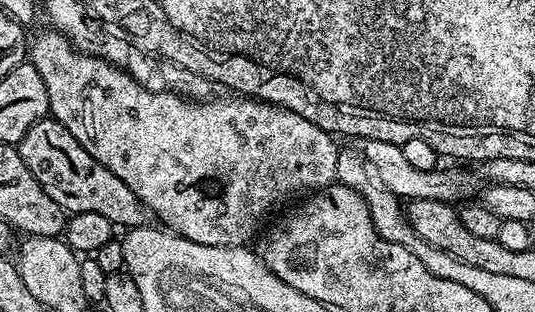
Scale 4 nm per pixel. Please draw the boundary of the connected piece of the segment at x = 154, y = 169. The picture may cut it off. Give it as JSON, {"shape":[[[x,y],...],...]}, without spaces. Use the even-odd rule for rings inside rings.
{"shape":[[[47,30],[42,32],[33,43],[31,40],[30,62],[34,65],[34,69],[38,69],[38,74],[42,76],[42,81],[46,84],[48,110],[51,118],[66,125],[66,129],[70,129],[70,133],[74,133],[74,137],[78,137],[78,145],[82,145],[82,149],[86,149],[86,153],[90,153],[90,157],[94,157],[94,161],[106,165],[106,169],[110,169],[110,173],[114,173],[114,177],[118,177],[118,181],[126,181],[126,185],[132,187],[133,193],[144,202],[145,207],[153,216],[180,215],[184,211],[184,199],[180,195],[200,194],[196,203],[206,214],[213,215],[216,219],[228,219],[231,215],[236,219],[244,219],[248,215],[249,229],[259,232],[261,230],[260,222],[271,213],[272,207],[286,202],[291,195],[301,194],[300,196],[303,196],[305,193],[315,193],[324,190],[331,183],[337,182],[336,170],[338,169],[341,148],[336,147],[335,141],[337,142],[337,140],[329,132],[323,131],[310,121],[306,121],[306,117],[293,111],[287,111],[285,107],[278,107],[275,103],[268,103],[253,97],[232,97],[229,103],[208,103],[212,101],[193,101],[175,91],[154,93],[142,85],[138,85],[138,81],[134,81],[134,77],[127,75],[121,67],[115,67],[113,63],[107,63],[105,59],[82,54],[72,46],[72,42],[61,31]]]}

